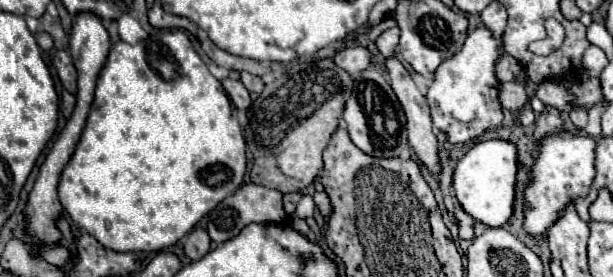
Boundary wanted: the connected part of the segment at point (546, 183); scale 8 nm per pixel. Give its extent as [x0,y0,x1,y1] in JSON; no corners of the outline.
[524,132,596,236]

